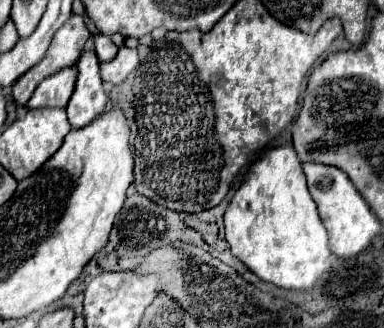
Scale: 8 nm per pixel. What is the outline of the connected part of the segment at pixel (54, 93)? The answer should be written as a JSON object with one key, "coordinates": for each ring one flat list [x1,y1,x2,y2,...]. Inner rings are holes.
{"coordinates":[[65,67,59,73,47,77,45,81,39,83,31,99,27,101,27,109,37,109,37,107,65,107,77,79,77,69,75,67]]}

